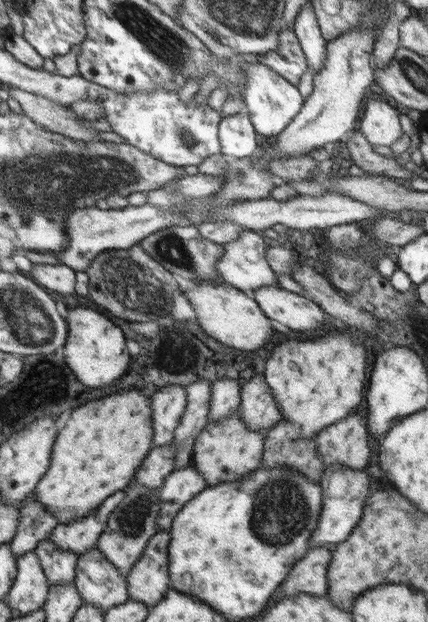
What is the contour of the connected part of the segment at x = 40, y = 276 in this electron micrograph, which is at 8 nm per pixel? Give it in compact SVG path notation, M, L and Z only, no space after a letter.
M34 264L32 277L43 286L61 294L76 295L76 274L71 266L63 264Z

